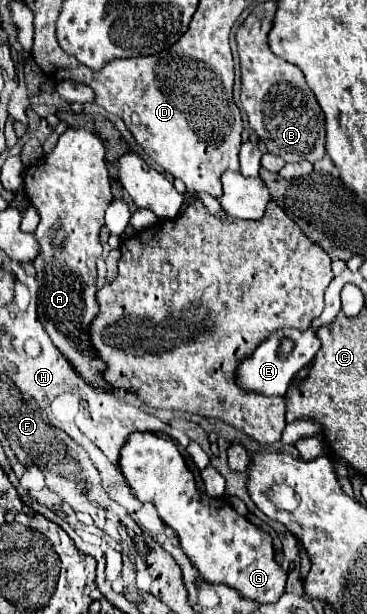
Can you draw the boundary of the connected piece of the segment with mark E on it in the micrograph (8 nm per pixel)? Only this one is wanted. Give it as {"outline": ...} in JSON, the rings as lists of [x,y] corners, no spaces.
{"outline":[[[278,329],[274,331],[254,353],[252,357],[244,359],[240,367],[236,369],[236,381],[244,389],[258,391],[262,395],[284,395],[288,391],[290,379],[308,363],[314,359],[314,355],[320,349],[320,339],[316,337],[316,331],[306,329]]]}

